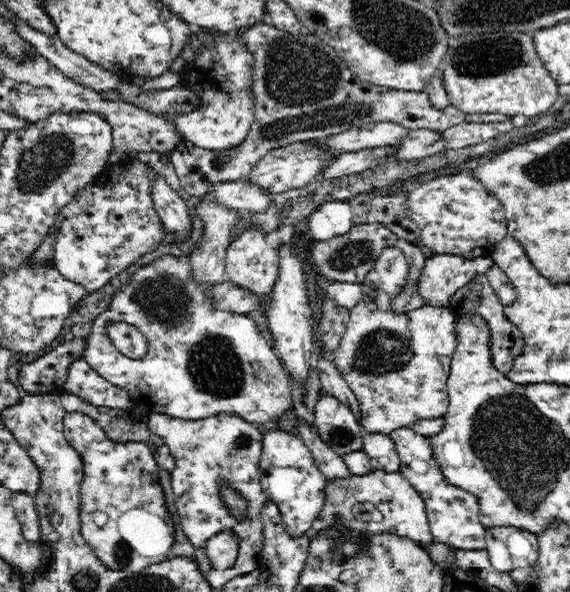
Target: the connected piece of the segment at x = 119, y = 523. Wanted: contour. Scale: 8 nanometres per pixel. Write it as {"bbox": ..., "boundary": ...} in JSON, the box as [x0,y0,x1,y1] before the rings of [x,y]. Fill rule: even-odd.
{"bbox":[63,412,175,573],"boundary":[[[67,412],[63,418],[63,433],[67,437],[67,441],[72,445],[72,448],[76,449],[76,452],[80,453],[83,457],[84,476],[80,489],[80,527],[81,534],[86,539],[88,546],[92,547],[96,556],[104,563],[104,566],[110,570],[130,571],[132,573],[138,573],[144,569],[152,566],[152,564],[158,564],[163,560],[171,557],[171,548],[174,546],[175,537],[175,524],[168,513],[166,508],[166,501],[164,501],[164,492],[162,486],[159,483],[159,468],[157,467],[153,452],[149,447],[136,441],[125,441],[124,444],[120,444],[119,441],[110,440],[101,426],[91,417],[81,412]]]}

